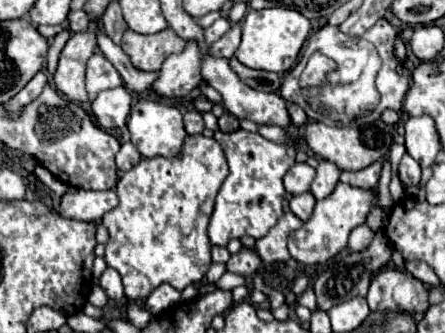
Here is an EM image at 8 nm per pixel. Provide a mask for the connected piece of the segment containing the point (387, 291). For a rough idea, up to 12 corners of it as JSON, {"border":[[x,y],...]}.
{"border":[[387,265],[371,279],[371,311],[425,313],[429,291]]}

